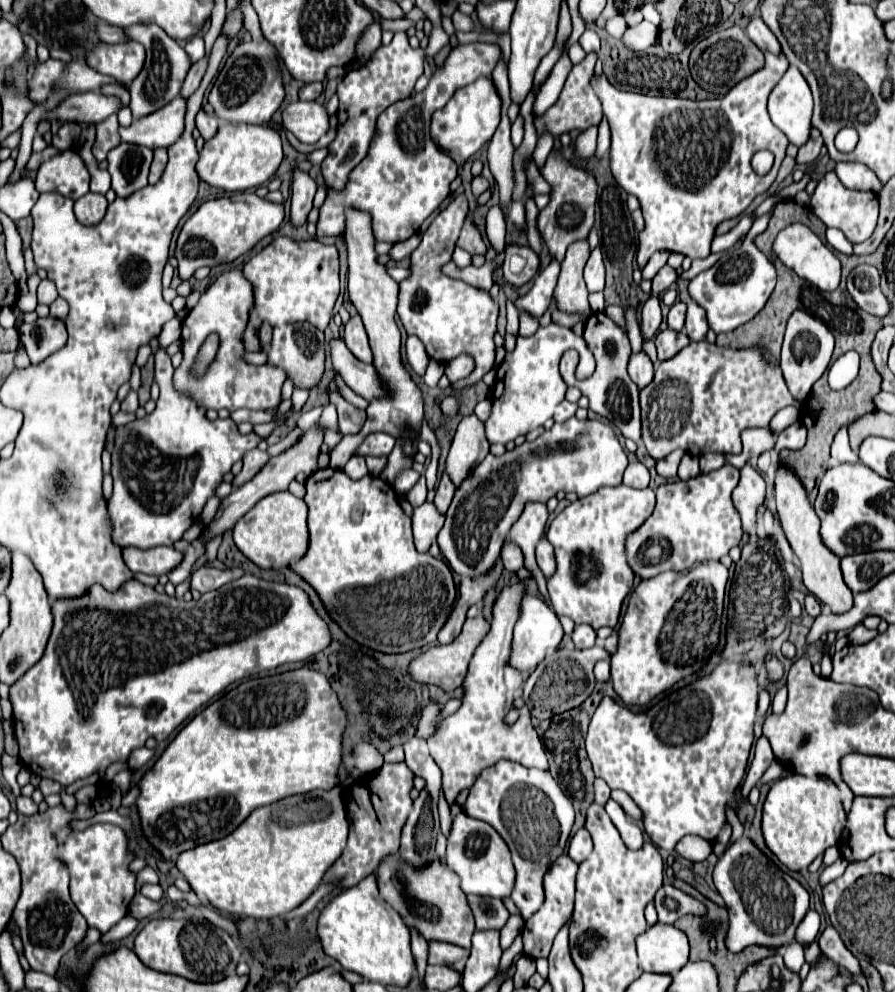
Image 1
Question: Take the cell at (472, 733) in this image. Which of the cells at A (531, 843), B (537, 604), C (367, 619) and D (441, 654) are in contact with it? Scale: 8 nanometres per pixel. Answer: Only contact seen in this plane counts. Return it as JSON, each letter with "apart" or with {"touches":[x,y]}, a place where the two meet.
{"A":{"touches":[510,760]},"B":{"touches":[512,637]},"C":"apart","D":{"touches":[474,653]}}

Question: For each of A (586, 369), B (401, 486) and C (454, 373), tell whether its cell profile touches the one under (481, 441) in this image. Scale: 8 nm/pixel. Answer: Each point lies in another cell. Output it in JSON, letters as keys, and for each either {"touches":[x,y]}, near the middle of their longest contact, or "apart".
{"A":{"touches":[485,434]},"B":"apart","C":"apart"}

